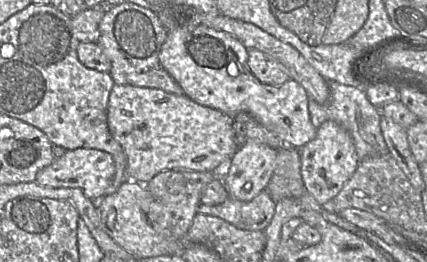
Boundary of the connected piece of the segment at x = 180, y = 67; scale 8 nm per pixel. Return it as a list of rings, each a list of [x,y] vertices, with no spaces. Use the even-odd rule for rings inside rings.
[[[206,26],[170,30],[161,47],[159,62],[181,86],[185,95],[194,102],[219,110],[231,117],[241,112],[248,113],[269,131],[278,135],[286,146],[300,149],[316,136],[317,128],[310,119],[309,96],[304,87],[293,79],[289,79],[280,86],[261,83],[249,69],[248,49],[227,32]]]

